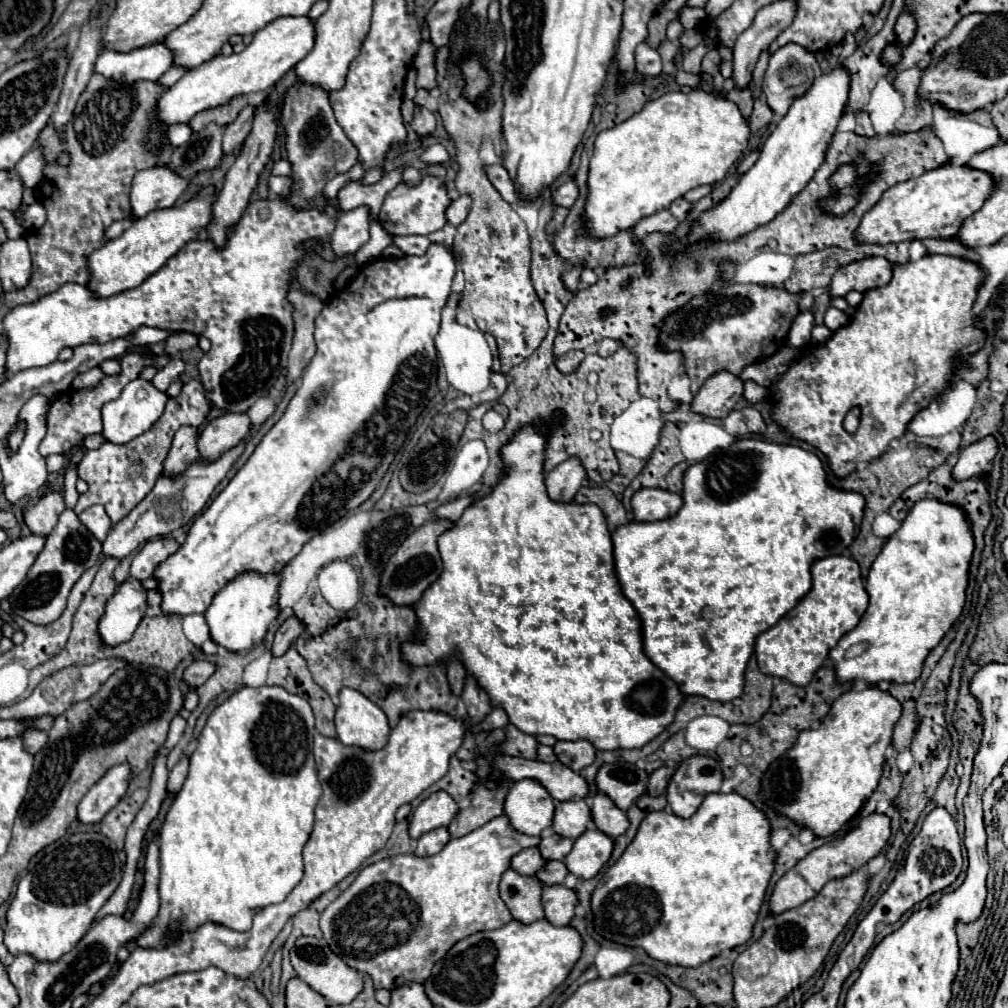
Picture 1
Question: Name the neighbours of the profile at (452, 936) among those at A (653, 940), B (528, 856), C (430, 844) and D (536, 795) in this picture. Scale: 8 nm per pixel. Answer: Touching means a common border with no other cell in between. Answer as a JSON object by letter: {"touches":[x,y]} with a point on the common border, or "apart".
{"A":"apart","B":{"touches":[519,852]},"C":{"touches":[432,854]},"D":{"touches":[518,830]}}

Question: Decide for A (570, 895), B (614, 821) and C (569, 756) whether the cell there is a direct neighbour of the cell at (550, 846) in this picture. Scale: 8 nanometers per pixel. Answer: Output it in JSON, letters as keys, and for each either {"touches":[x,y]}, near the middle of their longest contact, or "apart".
{"A":"apart","B":"apart","C":"apart"}

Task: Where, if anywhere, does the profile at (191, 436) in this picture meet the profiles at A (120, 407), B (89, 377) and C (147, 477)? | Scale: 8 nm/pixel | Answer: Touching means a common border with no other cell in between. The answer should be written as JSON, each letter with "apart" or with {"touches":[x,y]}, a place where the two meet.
{"A":"apart","B":"apart","C":{"touches":[172,440]}}

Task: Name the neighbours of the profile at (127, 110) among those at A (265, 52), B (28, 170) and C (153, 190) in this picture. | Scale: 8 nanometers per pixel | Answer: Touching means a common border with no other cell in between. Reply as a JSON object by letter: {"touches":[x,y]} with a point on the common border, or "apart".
{"A":{"touches":[156,109]},"B":{"touches":[45,163]},"C":{"touches":[131,185]}}

